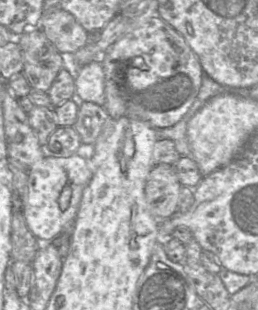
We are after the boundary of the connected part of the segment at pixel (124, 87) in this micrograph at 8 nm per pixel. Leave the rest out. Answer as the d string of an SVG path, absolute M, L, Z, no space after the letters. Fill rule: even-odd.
M159 16L126 34L105 53L101 64L105 75L105 104L109 117L128 117L148 123L155 129L168 128L178 123L195 102L204 71L198 57L185 39Z

